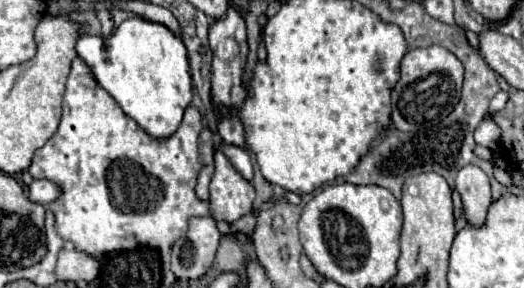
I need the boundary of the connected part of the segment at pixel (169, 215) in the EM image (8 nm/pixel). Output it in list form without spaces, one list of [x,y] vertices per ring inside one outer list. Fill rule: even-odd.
[[[77,56],[67,78],[61,124],[47,144],[35,152],[29,166],[33,178],[51,180],[61,188],[61,196],[49,204],[49,210],[55,216],[57,234],[91,256],[133,250],[137,246],[153,246],[163,252],[169,250],[187,232],[187,220],[191,216],[209,214],[209,202],[201,202],[195,196],[195,182],[201,172],[201,164],[197,164],[197,138],[201,128],[203,124],[197,108],[189,106],[179,130],[171,138],[157,142],[121,110],[99,82],[95,82],[91,66]]]

